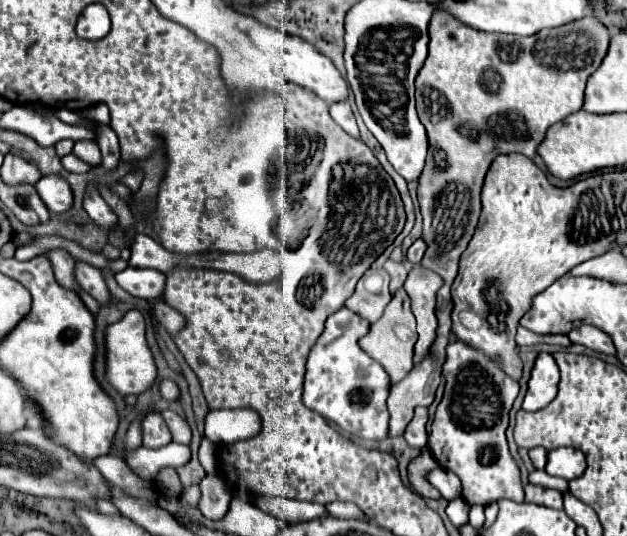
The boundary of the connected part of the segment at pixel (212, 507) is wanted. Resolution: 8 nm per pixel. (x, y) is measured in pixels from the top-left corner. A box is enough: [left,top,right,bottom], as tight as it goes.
[199,477,229,519]

